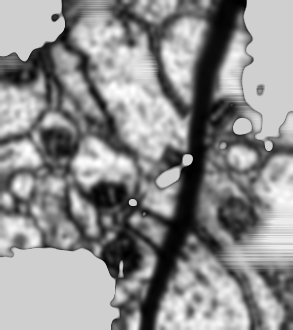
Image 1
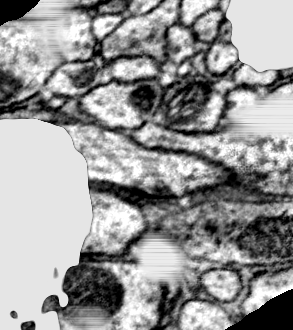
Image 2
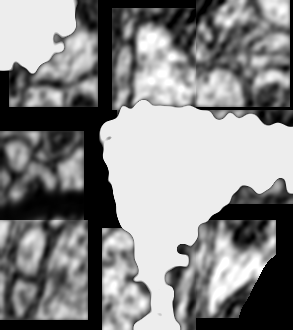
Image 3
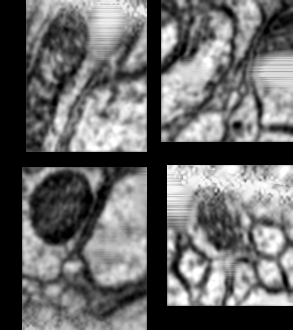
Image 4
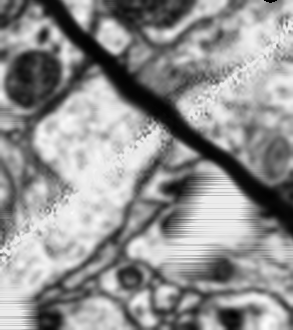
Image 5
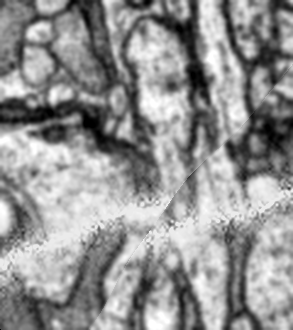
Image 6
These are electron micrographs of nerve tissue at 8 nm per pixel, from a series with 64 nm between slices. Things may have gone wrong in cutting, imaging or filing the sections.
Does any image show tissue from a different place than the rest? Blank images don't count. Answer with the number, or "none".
6

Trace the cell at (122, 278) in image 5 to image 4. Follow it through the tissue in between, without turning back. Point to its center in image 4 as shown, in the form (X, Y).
(244, 125)

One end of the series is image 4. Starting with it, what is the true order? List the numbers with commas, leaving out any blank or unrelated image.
4, 2, 1, 3, 5

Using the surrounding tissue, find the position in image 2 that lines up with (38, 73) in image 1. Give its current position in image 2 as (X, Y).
(3, 101)

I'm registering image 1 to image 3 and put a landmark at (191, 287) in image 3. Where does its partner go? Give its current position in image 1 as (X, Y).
(236, 240)

